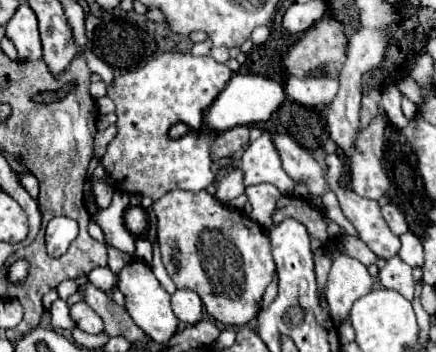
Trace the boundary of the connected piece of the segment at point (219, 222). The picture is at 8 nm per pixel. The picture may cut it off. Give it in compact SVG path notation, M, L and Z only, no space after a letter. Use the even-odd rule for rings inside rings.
M175 189L153 203L157 237L163 263L179 289L199 293L207 313L223 323L241 327L257 313L261 297L275 275L271 241L261 225L239 209L227 209L207 191L189 193ZM177 253L177 261L175 259Z

